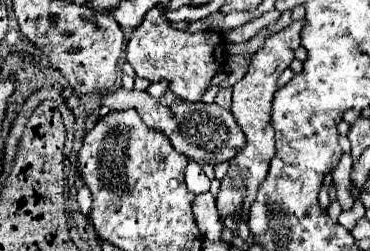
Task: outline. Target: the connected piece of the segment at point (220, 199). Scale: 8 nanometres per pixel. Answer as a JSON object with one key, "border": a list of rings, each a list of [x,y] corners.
{"border":[[[305,19],[301,21],[293,21],[291,25],[287,25],[285,29],[269,35],[263,43],[263,47],[251,57],[251,65],[247,75],[237,81],[233,85],[233,107],[231,113],[235,117],[235,121],[239,123],[239,127],[245,133],[245,147],[229,161],[229,171],[227,175],[221,179],[221,189],[217,193],[217,209],[219,209],[219,217],[221,223],[225,223],[225,219],[233,219],[233,217],[241,217],[243,221],[247,221],[249,215],[249,207],[255,201],[257,189],[263,183],[263,179],[267,177],[269,171],[269,161],[275,155],[275,141],[273,141],[273,127],[269,125],[269,111],[271,111],[271,101],[273,101],[273,93],[277,91],[277,79],[279,75],[291,65],[291,61],[295,59],[295,49],[301,45],[301,33],[305,27]]]}

